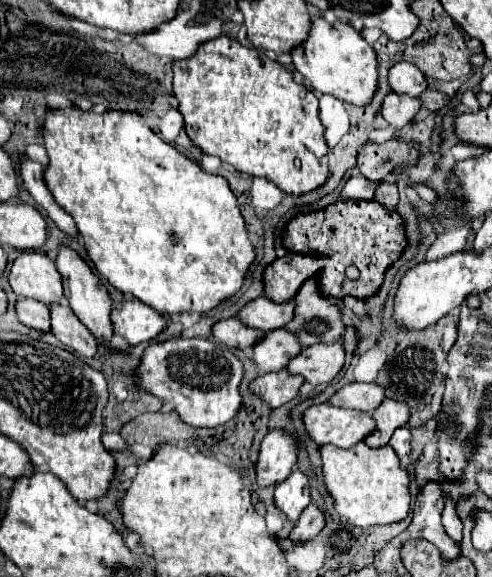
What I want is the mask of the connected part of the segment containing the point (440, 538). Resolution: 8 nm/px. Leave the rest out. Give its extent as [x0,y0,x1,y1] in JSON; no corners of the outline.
[405,482,459,560]

